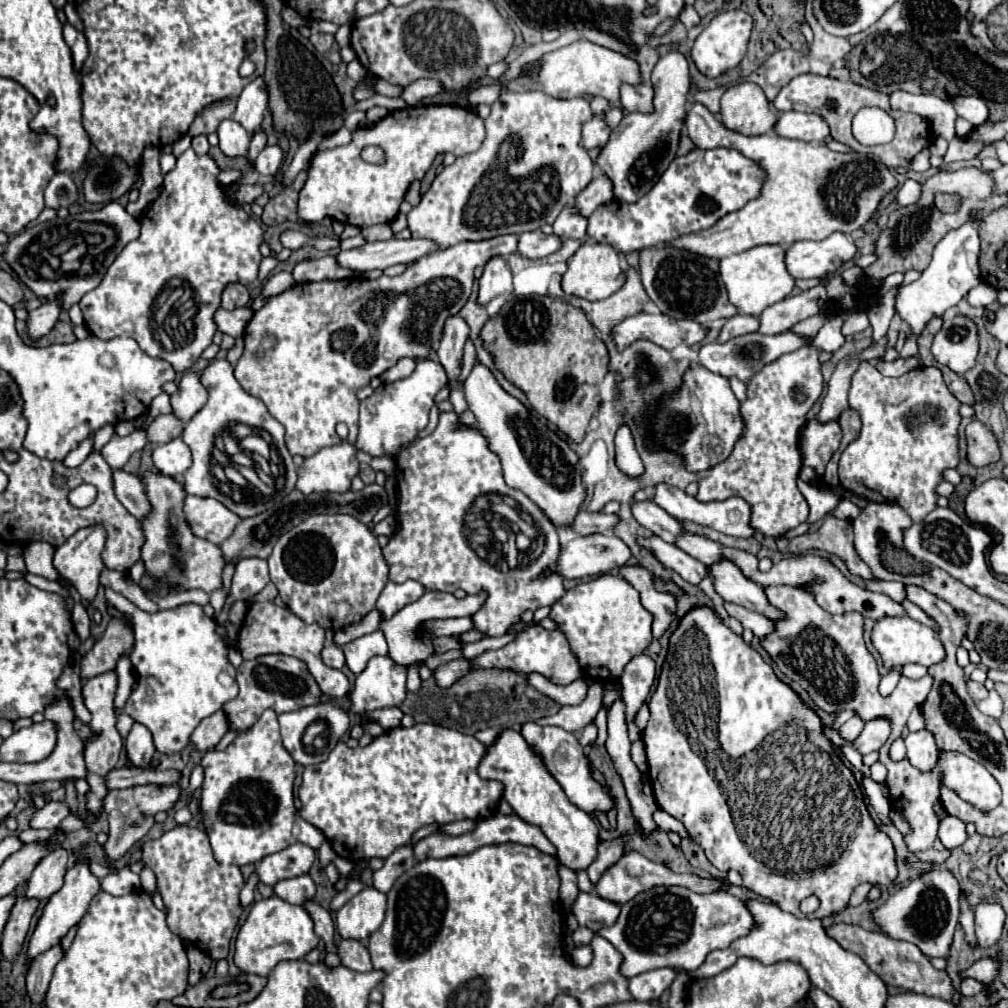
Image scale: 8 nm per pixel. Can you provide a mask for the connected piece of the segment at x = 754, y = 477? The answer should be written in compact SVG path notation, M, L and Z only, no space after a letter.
M801 347L799 351L781 355L759 371L747 383L747 401L741 403L741 415L747 429L733 453L715 465L707 477L699 479L699 501L723 501L733 495L747 499L753 507L751 525L765 535L783 535L807 521L807 499L797 487L801 471L799 431L805 425L807 411L819 399L823 389L821 361L817 347Z

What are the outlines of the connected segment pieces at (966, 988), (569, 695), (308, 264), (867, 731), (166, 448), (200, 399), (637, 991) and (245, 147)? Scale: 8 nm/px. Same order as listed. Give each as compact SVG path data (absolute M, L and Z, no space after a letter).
M965 977L965 979L961 981L961 993L963 993L965 997L973 997L973 995L977 995L981 989L983 989L983 985L981 985L979 981L971 979L971 977Z
M527 673L525 675L527 683L537 689L539 693L543 693L545 697L553 699L557 705L579 705L585 699L585 691L583 691L583 679L575 679L569 685L555 685L549 679L545 679L539 673Z
M333 253L321 257L321 259L309 259L299 261L293 267L293 279L297 283L305 281L331 281L331 279L351 279L355 273L351 269L345 269L339 265L337 257Z
M887 717L871 719L865 723L865 729L859 735L859 739L855 739L855 749L861 755L879 751L883 747L883 743L889 739L889 733L891 733L891 721Z
M181 437L157 445L153 451L153 463L155 469L163 475L181 475L187 471L187 467L191 467L191 449L187 447L187 443L183 443Z
M185 373L183 379L179 381L179 391L171 395L171 407L173 415L187 423L207 401L207 391L199 383L197 373Z
M671 967L653 969L653 971L631 977L629 979L629 991L637 1001L657 999L665 989L671 987L675 977L677 977L677 969L671 969Z
M225 119L219 129L219 147L227 157L247 157L249 153L249 133L235 123L233 119Z

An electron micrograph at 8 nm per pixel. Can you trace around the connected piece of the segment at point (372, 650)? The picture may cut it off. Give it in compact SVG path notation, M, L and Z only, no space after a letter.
M381 631L363 635L347 645L343 645L343 653L347 659L347 667L357 675L363 671L367 661L375 655L385 655L387 653L387 643Z

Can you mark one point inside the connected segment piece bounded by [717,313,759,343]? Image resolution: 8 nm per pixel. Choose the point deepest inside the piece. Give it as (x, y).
(741, 324)

